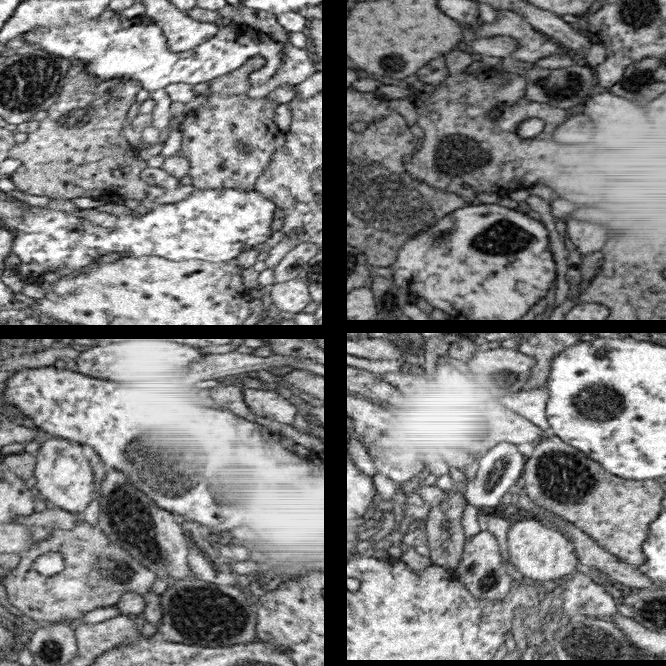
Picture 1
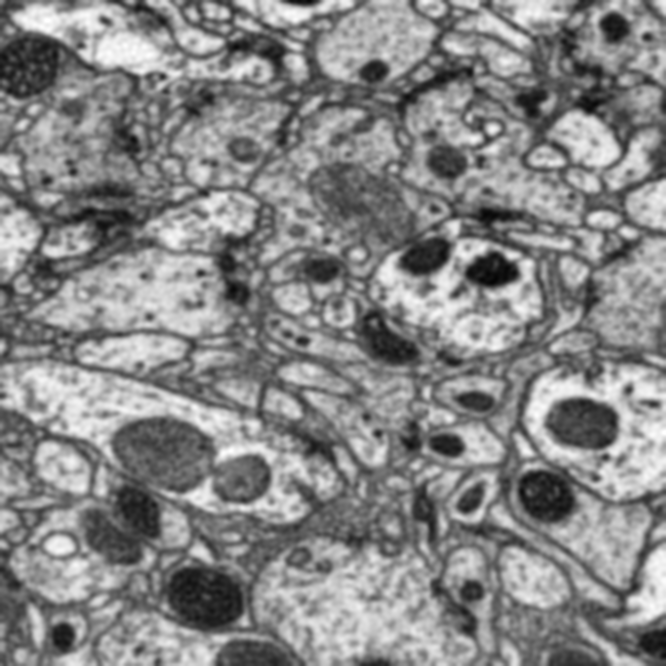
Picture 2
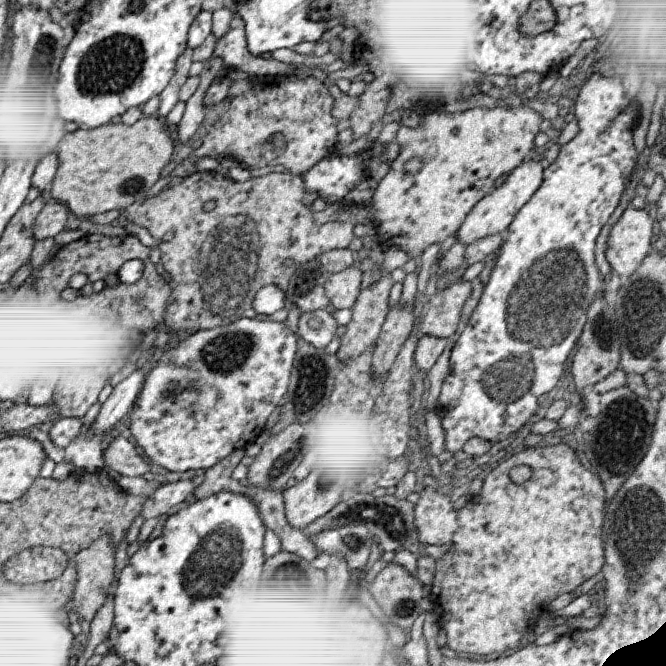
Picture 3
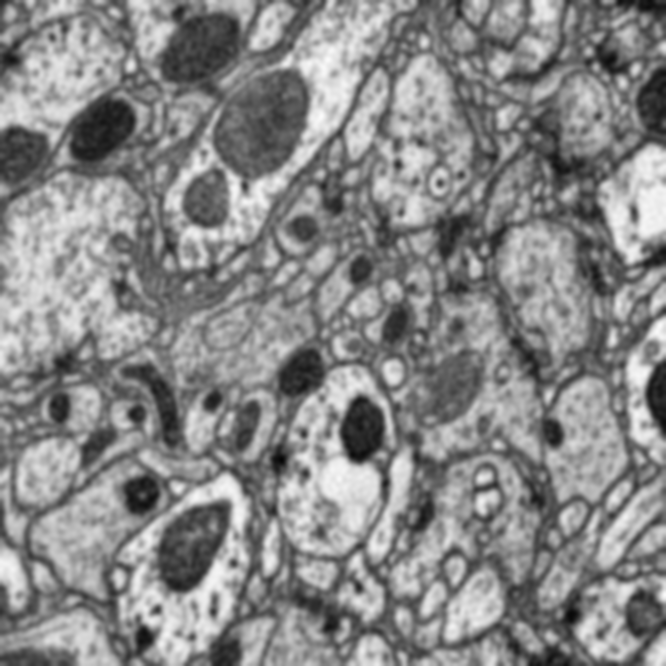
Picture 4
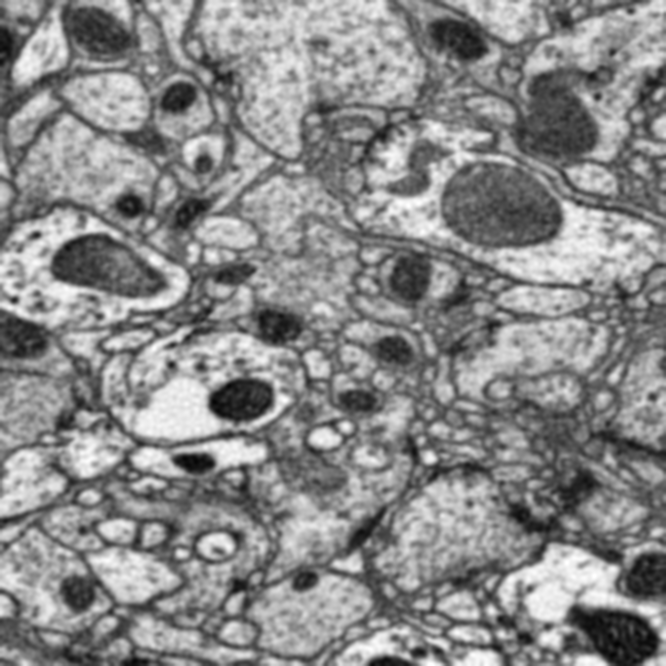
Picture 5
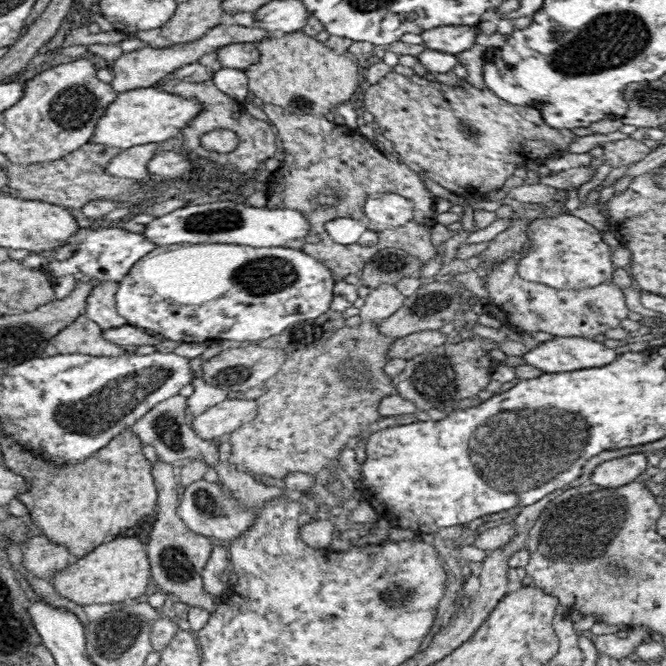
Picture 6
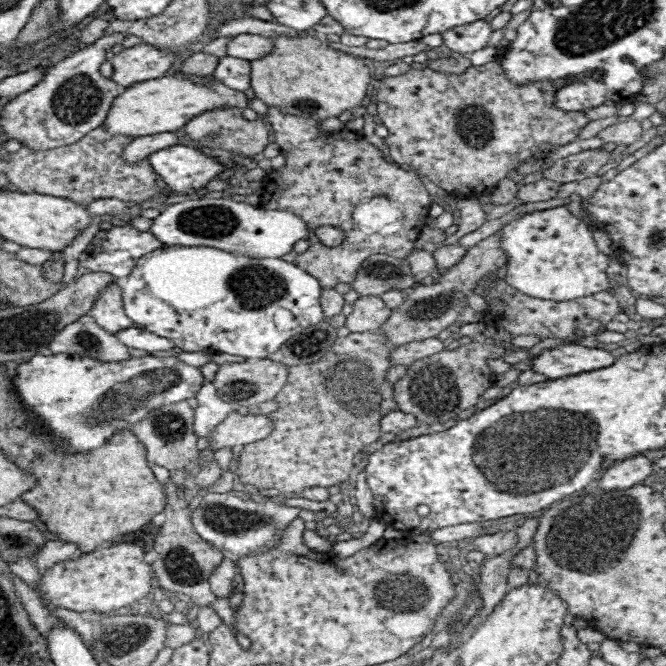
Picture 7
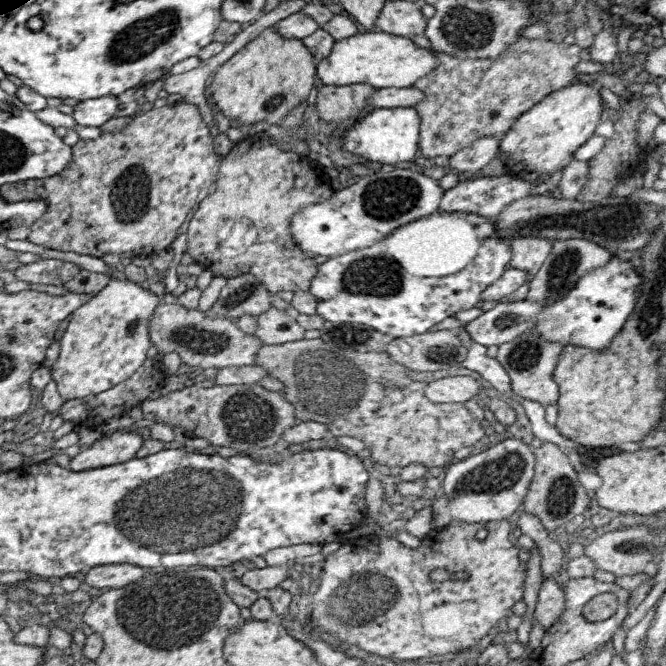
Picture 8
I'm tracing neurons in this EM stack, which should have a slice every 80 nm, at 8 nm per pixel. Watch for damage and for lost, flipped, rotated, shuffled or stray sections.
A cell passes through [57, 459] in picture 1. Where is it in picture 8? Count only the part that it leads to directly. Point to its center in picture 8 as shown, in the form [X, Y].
[114, 576]

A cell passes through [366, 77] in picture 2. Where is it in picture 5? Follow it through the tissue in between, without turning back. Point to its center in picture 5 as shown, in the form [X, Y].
[297, 617]

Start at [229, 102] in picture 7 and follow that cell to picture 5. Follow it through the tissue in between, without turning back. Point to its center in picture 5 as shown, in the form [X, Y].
[130, 577]

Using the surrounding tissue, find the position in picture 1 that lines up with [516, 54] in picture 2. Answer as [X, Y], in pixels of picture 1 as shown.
[541, 35]

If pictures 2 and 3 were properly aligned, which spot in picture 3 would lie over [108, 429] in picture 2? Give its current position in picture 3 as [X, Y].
[567, 249]

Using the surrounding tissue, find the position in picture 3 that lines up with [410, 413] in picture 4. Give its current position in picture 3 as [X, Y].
[225, 304]

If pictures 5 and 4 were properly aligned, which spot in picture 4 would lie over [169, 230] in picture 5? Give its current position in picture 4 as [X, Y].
[183, 465]

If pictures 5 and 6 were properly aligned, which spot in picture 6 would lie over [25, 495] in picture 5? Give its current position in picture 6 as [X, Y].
[22, 212]

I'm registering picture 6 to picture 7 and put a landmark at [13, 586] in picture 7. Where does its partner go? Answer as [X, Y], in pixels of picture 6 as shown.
[15, 582]

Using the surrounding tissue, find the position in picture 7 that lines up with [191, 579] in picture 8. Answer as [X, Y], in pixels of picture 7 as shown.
[566, 514]

